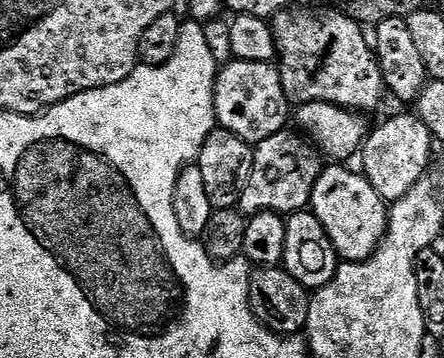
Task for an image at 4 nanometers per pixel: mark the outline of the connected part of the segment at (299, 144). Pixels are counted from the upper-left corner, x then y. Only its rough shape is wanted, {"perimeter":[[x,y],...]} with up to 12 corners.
{"perimeter":[[300,132],[256,142],[246,218],[309,209],[323,157]]}

